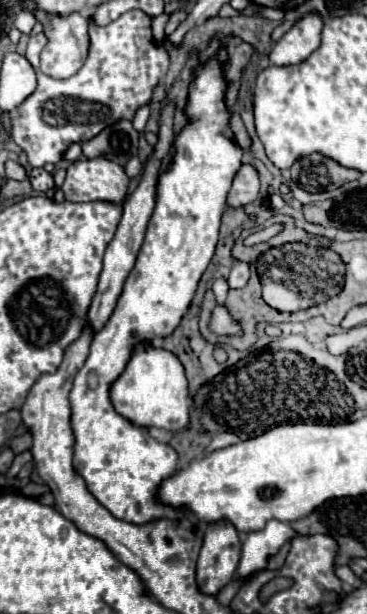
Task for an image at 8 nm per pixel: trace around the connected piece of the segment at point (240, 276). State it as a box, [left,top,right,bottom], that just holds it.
[227,261,251,289]

